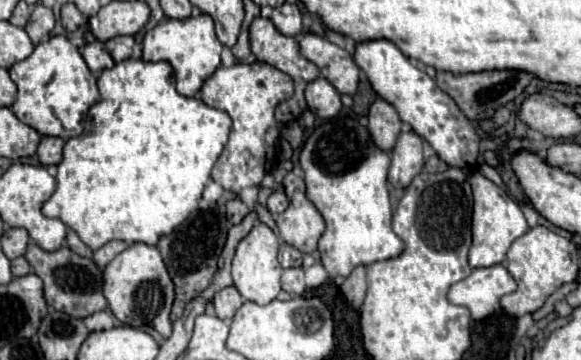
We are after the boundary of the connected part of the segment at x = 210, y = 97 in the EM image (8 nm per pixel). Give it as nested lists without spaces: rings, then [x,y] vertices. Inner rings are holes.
[[[236,63],[232,67],[218,67],[200,89],[200,97],[206,105],[222,109],[232,119],[230,139],[212,169],[212,179],[232,193],[240,193],[244,187],[260,185],[262,177],[276,165],[276,139],[280,135],[274,109],[278,103],[292,95],[292,79],[266,65],[266,63]]]

